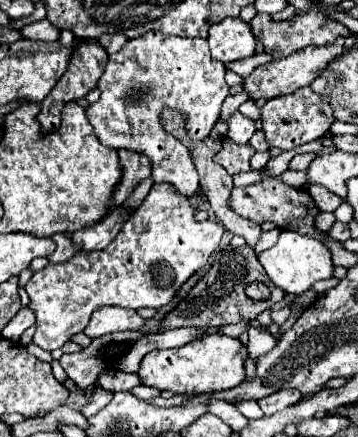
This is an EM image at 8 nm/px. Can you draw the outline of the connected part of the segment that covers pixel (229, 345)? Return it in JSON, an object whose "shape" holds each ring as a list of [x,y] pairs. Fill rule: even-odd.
{"shape":[[[211,333],[183,347],[159,349],[147,353],[137,369],[137,375],[141,385],[155,387],[159,391],[169,389],[177,395],[225,391],[245,381],[245,369],[243,369],[245,355],[247,355],[247,347],[241,345],[237,339],[223,333]]]}

